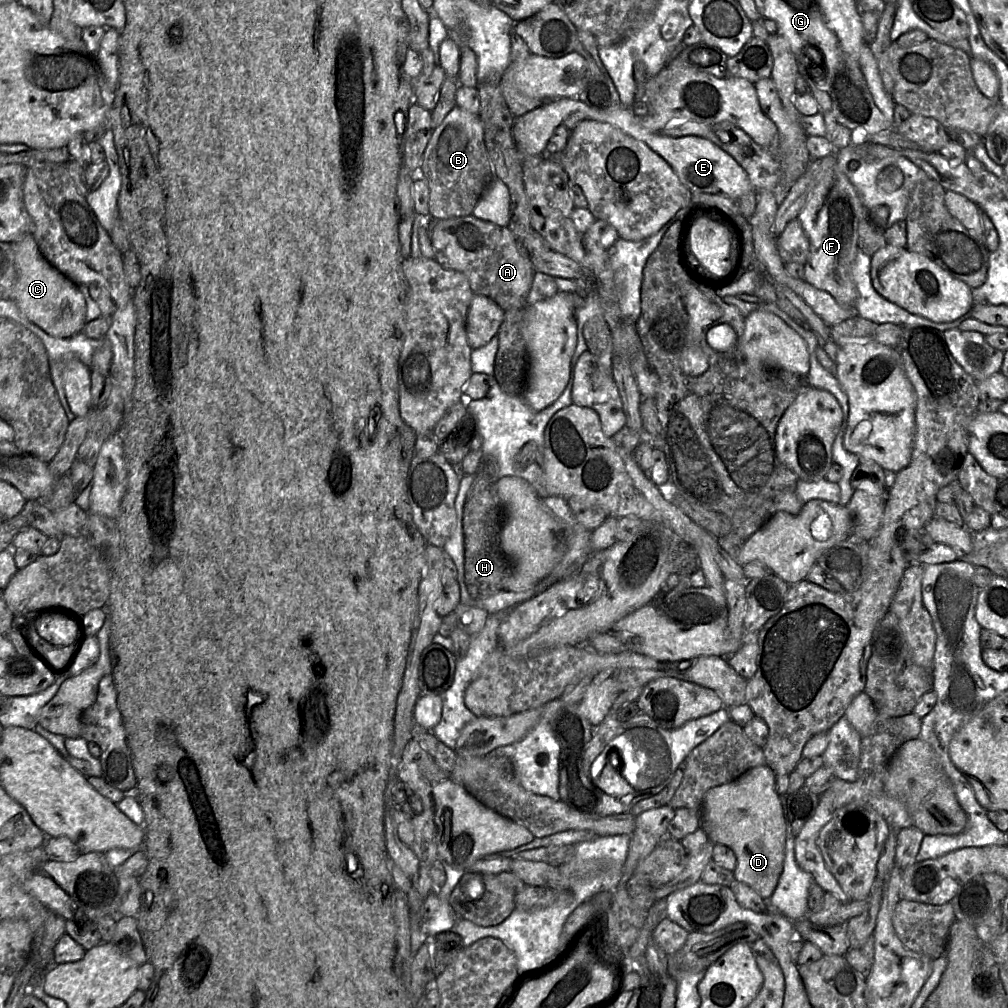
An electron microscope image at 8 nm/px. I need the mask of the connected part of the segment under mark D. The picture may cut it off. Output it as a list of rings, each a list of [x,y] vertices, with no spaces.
[[[768,766],[749,769],[736,780],[708,790],[699,813],[709,841],[729,847],[736,856],[735,880],[753,888],[768,901],[783,870],[785,824],[775,790],[776,774]]]

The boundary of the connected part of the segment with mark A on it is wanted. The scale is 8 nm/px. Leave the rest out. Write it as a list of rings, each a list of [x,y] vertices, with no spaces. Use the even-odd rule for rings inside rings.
[[[473,215],[450,219],[429,219],[435,260],[445,269],[463,273],[474,295],[483,295],[504,311],[524,309],[535,270],[530,255],[507,226],[498,226]]]

